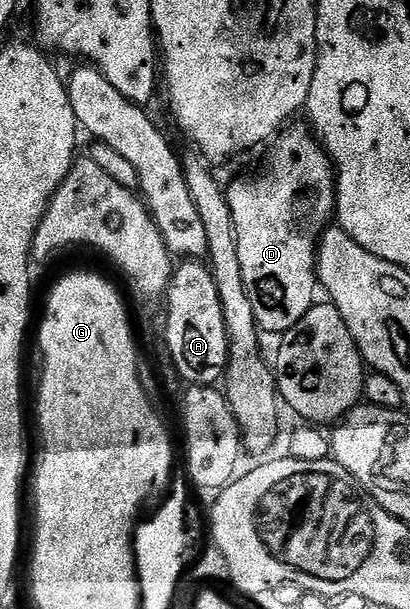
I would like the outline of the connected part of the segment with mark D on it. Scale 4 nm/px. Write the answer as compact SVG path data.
M306 127L290 128L280 131L277 139L270 145L271 153L267 156L267 169L264 170L263 176L257 177L252 184L247 180L235 180L231 185L228 183L225 188L237 234L241 274L245 274L245 290L249 290L253 314L264 333L288 332L293 326L297 326L297 322L301 322L301 318L305 318L311 305L316 303L315 258L319 250L319 238L336 219L337 173L330 156L316 143Z

